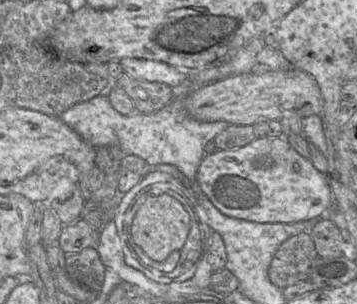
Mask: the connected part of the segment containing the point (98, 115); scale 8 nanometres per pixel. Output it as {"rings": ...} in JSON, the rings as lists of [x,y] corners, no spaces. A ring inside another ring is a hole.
{"rings":[[[186,85],[182,88],[173,88],[174,98],[165,107],[150,114],[136,114],[134,116],[124,116],[118,113],[110,104],[108,98],[102,94],[90,99],[89,101],[78,103],[60,115],[60,119],[67,126],[73,129],[89,145],[98,149],[106,146],[118,148],[123,155],[135,155],[149,166],[169,164],[176,166],[189,179],[196,180],[199,165],[206,155],[206,146],[213,142],[214,138],[224,129],[232,124],[226,121],[201,122],[191,117],[185,108],[184,97],[193,89]]]}

